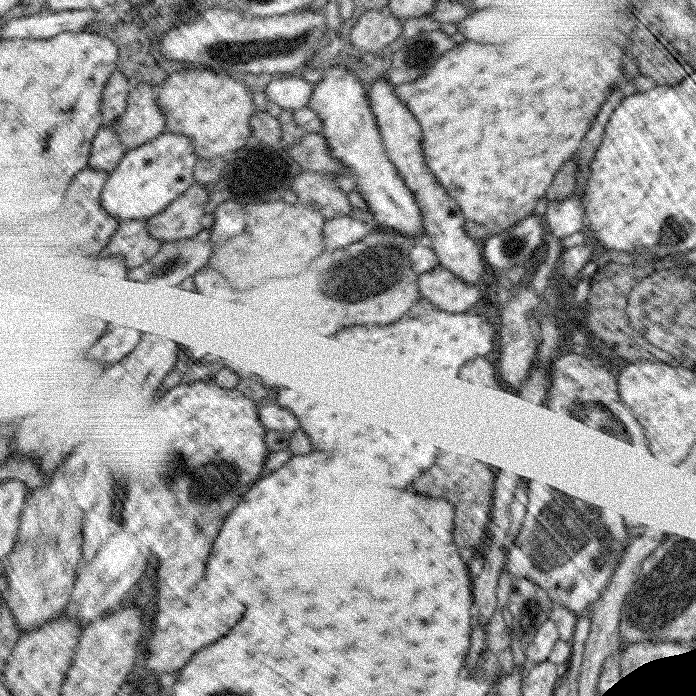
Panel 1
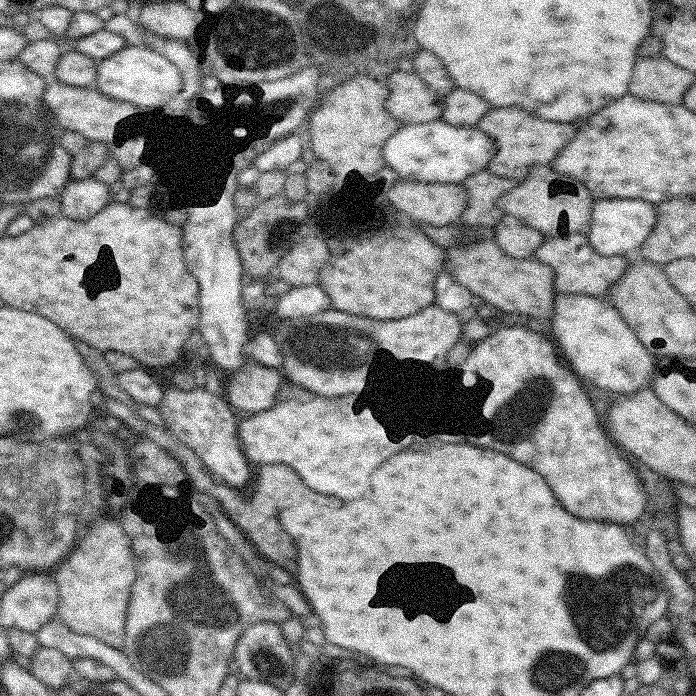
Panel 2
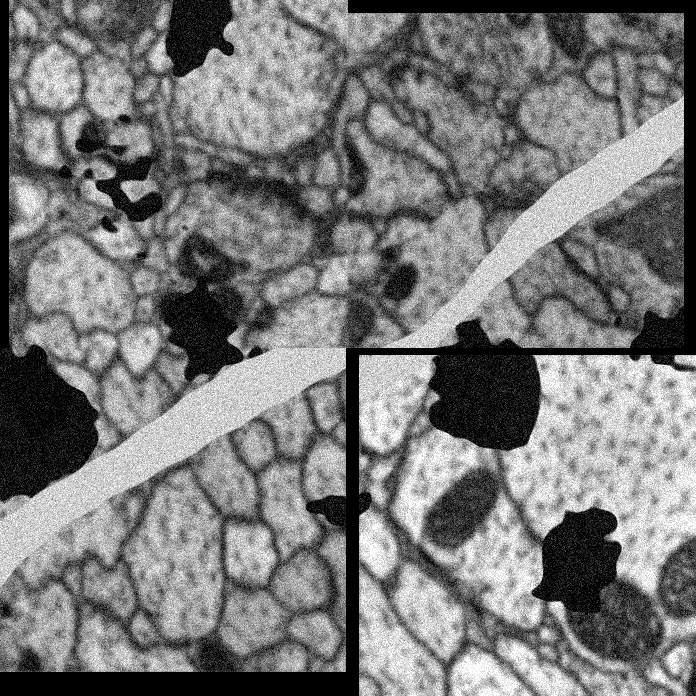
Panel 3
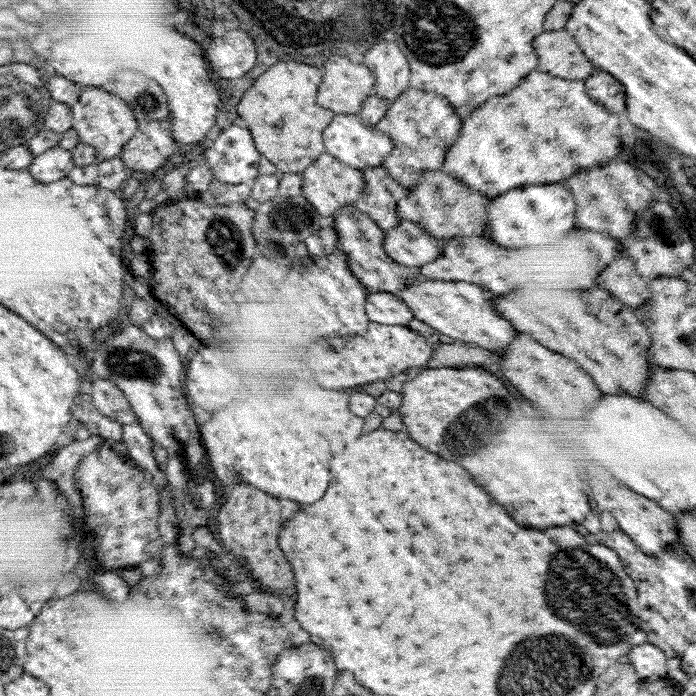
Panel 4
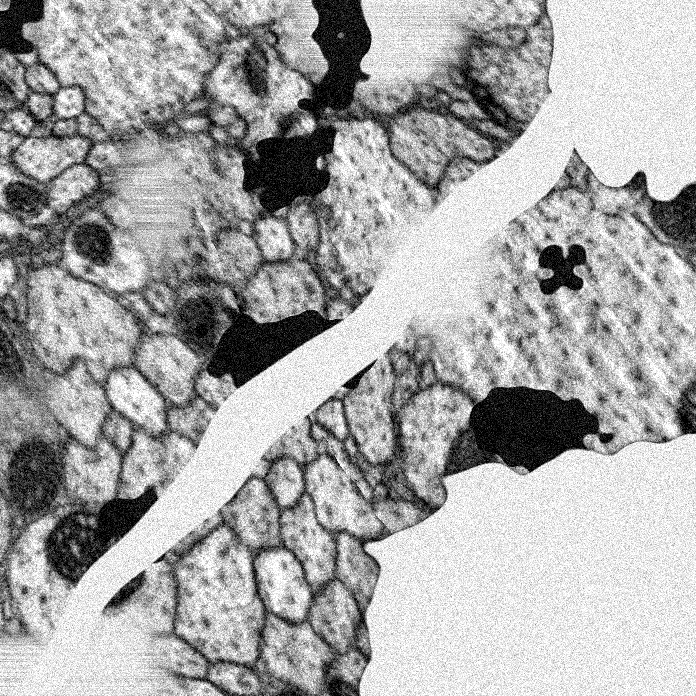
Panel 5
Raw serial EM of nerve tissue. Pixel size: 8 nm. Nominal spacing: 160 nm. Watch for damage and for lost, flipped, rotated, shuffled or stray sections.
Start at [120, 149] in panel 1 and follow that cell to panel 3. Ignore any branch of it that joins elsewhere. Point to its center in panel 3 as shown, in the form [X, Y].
[102, 349]

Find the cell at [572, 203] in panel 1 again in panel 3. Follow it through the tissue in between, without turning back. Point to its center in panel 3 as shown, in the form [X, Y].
[381, 122]

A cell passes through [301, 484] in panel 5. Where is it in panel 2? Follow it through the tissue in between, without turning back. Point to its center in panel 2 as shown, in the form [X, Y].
[509, 235]

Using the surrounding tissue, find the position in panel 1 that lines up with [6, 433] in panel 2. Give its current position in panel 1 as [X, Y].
[672, 260]

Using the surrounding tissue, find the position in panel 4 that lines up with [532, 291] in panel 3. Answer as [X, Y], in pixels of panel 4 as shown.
[286, 509]

